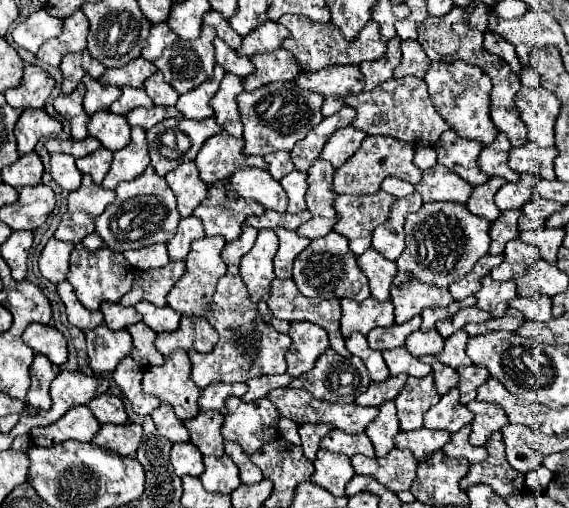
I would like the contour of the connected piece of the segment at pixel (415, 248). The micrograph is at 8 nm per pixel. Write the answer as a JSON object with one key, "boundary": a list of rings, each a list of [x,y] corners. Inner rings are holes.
{"boundary":[[[424,203],[420,211],[406,215],[406,247],[396,265],[402,271],[414,273],[424,283],[448,287],[452,281],[466,277],[474,263],[488,253],[488,229],[490,223],[472,215],[462,203]]]}

